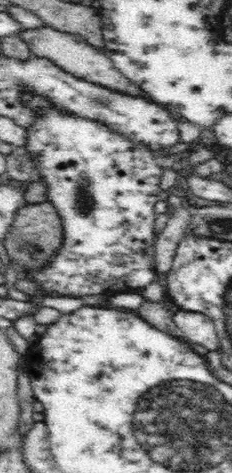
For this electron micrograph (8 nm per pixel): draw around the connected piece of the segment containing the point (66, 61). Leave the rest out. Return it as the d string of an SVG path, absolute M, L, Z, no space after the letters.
M43 25L43 27L35 27L35 29L23 29L23 31L17 33L17 37L21 37L27 43L27 47L31 49L31 53L35 57L45 57L45 59L53 61L65 73L71 73L71 75L75 75L83 81L95 83L95 85L103 85L105 89L113 89L117 93L125 93L125 95L131 95L131 97L147 97L147 101L153 101L137 85L131 85L131 81L127 81L121 75L121 71L117 71L111 57L103 49L97 49L97 47L89 45L89 41L85 41L81 35L65 33L65 31L59 31L55 27Z

